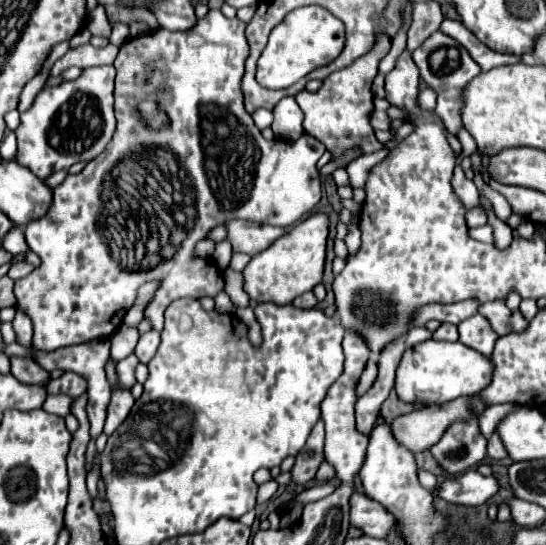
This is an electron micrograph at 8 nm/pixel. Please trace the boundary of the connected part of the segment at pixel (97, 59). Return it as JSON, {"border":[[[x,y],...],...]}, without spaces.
{"border":[[[90,43],[86,45],[80,45],[80,47],[74,47],[70,49],[64,57],[60,57],[54,65],[52,65],[52,71],[50,75],[60,75],[64,69],[68,67],[80,67],[80,69],[86,69],[86,67],[94,67],[94,65],[112,65],[112,61],[116,59],[118,55],[118,47],[108,43],[106,47],[102,49],[96,49],[92,47]]]}

